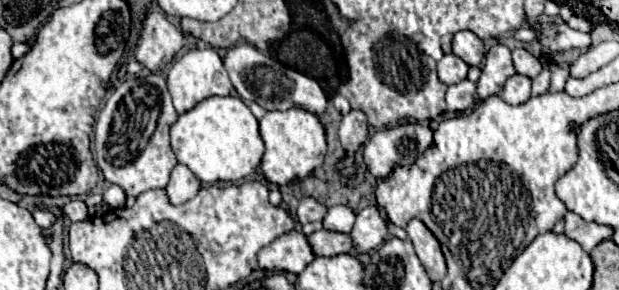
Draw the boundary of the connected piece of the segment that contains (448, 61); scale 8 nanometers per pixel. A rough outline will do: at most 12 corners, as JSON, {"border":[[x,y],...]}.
{"border":[[452,53],[438,61],[438,77],[446,85],[464,81],[468,65]]}

